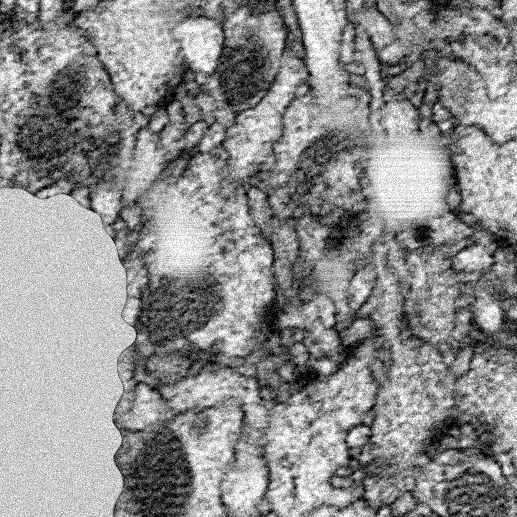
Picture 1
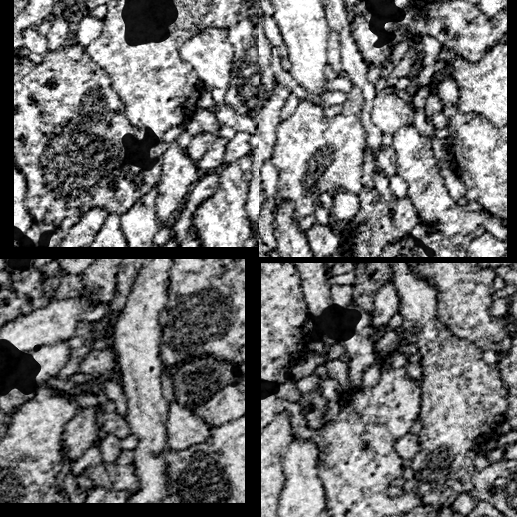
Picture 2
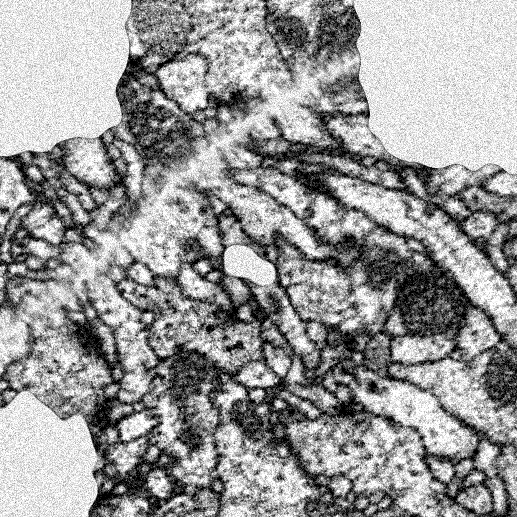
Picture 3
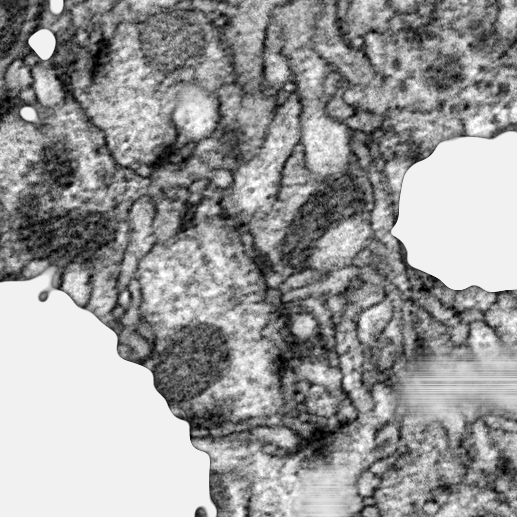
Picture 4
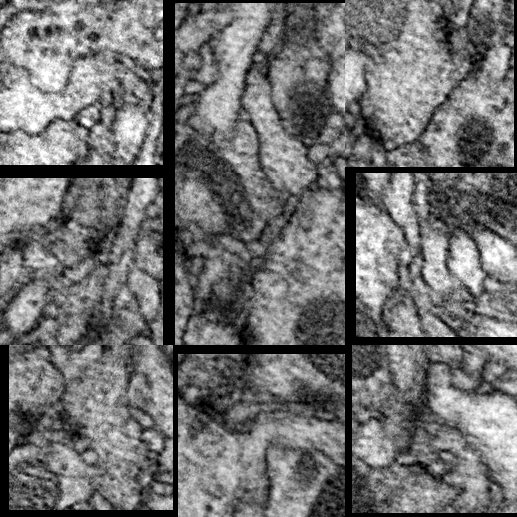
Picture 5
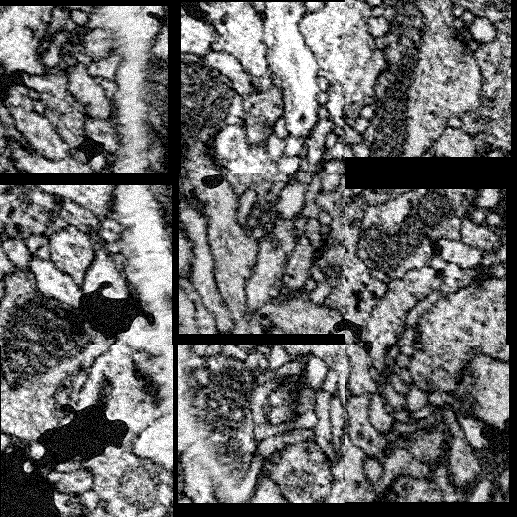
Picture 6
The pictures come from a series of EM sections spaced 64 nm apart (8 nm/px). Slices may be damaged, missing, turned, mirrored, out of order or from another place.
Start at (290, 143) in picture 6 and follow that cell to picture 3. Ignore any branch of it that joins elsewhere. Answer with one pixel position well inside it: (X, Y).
(330, 353)

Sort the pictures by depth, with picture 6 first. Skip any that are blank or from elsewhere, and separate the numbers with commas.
6, 3, 2, 1, 5, 4

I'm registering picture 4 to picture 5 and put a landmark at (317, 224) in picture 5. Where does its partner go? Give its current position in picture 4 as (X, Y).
(217, 252)

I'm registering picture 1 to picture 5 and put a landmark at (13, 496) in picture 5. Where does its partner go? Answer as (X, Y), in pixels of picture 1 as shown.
(489, 508)

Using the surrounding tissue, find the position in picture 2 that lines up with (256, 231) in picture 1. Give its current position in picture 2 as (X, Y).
(267, 248)

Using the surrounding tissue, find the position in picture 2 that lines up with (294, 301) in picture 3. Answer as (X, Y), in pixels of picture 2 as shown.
(299, 291)

